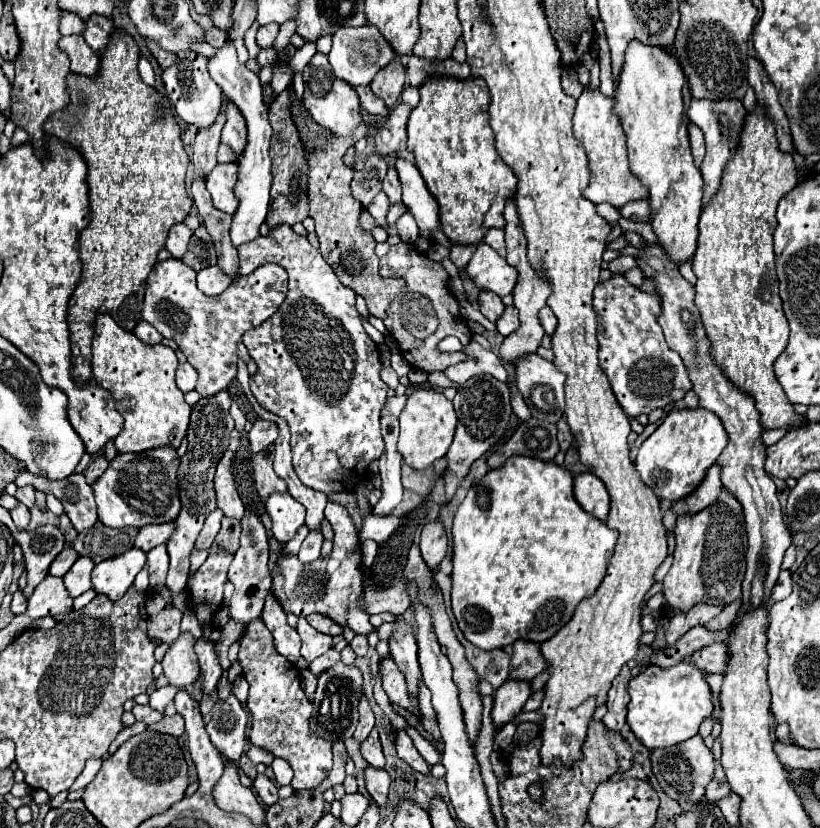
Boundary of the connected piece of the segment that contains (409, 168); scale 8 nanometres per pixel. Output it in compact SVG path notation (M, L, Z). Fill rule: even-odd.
M404 159L396 161L398 177L402 183L402 201L420 227L420 237L432 243L432 233L440 231L440 207L432 193L428 191L418 167L414 163L406 163Z

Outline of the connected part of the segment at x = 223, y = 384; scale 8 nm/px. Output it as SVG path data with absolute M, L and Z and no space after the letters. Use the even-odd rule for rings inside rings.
M180 259L156 263L146 285L142 319L152 323L162 337L174 339L188 363L198 371L196 391L202 397L212 397L226 391L236 377L238 343L248 329L266 321L286 297L288 275L280 265L260 265L250 277L240 277L224 293L210 297L196 287L196 271Z

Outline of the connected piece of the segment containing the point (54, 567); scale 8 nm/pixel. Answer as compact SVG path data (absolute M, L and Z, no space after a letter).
M64 547L64 549L60 551L60 555L54 559L54 563L50 565L50 575L62 577L62 575L76 563L78 557L80 557L80 555L76 555L72 547Z

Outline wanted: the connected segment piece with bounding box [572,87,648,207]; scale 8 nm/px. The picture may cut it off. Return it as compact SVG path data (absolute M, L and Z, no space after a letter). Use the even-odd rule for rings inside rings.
M586 91L578 97L576 113L572 121L574 137L584 145L592 179L588 189L584 191L584 197L588 197L592 203L610 203L614 207L624 207L628 201L648 199L648 191L640 181L630 173L628 169L628 157L626 157L626 135L618 123L618 117L612 111L614 101L610 97L604 97L600 91Z

